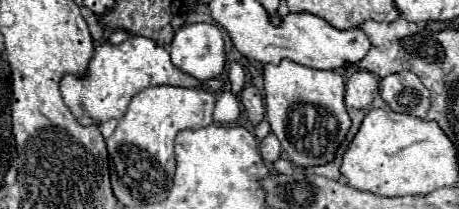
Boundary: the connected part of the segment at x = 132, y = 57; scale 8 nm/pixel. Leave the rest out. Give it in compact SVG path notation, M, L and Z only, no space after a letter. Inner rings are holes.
M129 37L121 45L111 45L107 39L95 43L95 55L89 63L89 71L83 77L67 75L61 81L61 95L63 101L73 109L75 117L81 125L89 123L103 123L107 119L121 119L127 111L129 101L151 85L179 85L179 87L201 87L205 85L209 91L221 91L223 79L213 77L205 83L197 81L195 77L179 71L167 53L167 49L153 39L147 37Z

